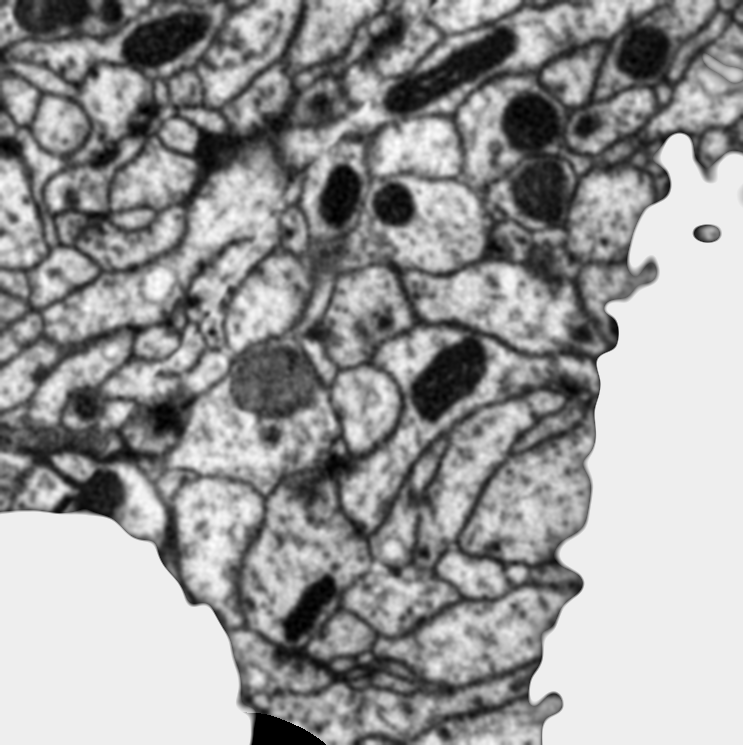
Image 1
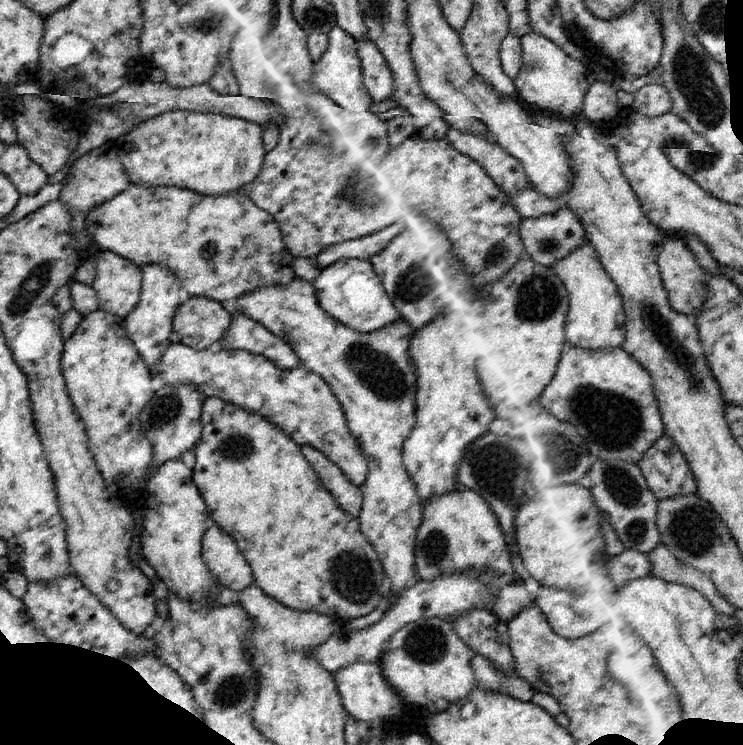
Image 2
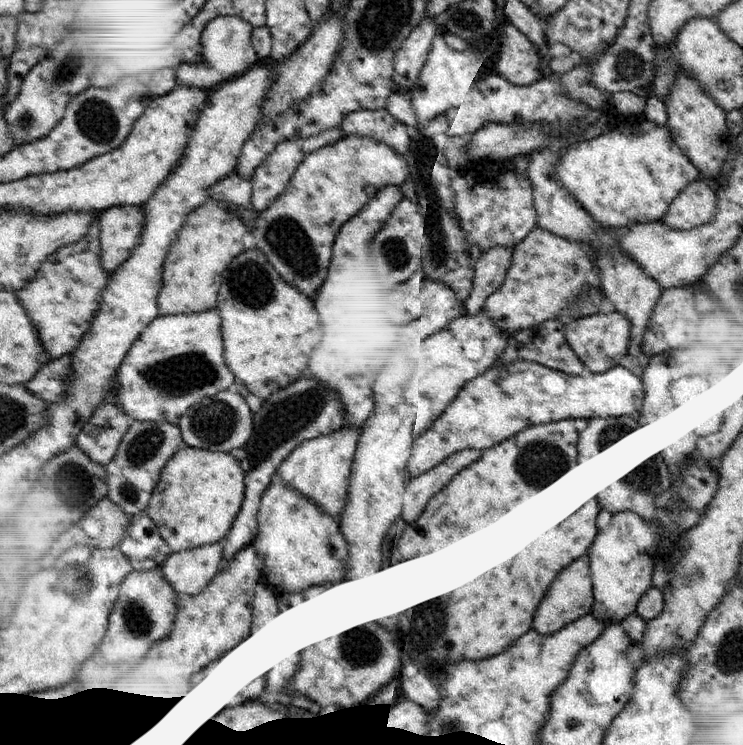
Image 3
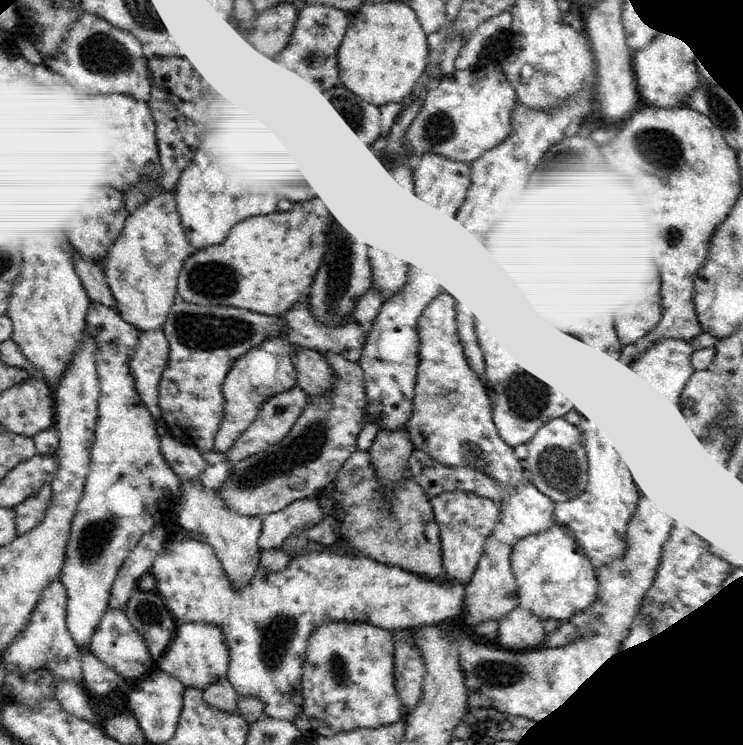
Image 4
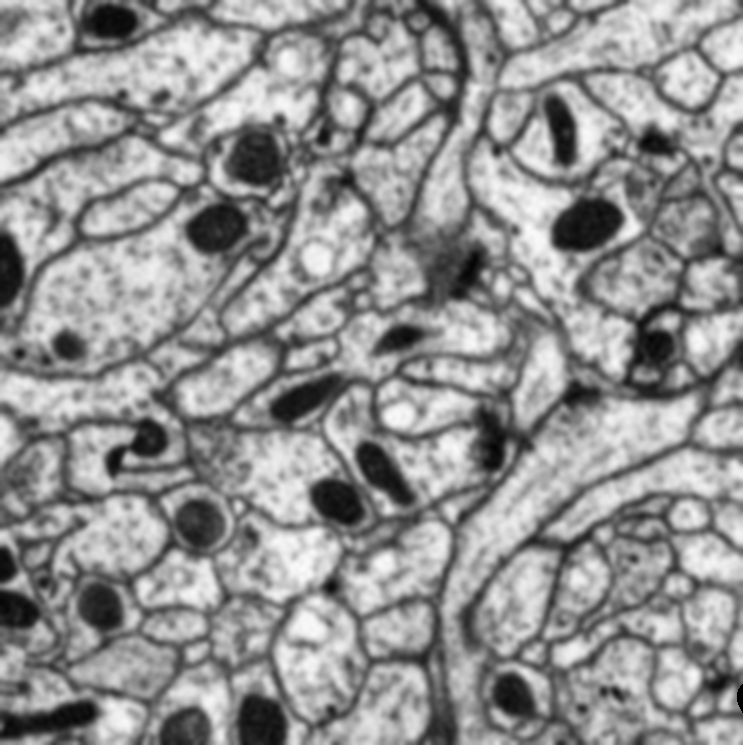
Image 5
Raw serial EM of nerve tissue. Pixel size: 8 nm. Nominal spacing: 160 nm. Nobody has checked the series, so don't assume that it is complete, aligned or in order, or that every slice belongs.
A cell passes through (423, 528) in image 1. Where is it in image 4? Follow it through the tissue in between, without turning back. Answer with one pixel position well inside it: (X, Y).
(454, 424)

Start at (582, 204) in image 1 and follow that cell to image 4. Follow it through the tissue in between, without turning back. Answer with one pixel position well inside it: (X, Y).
(384, 53)

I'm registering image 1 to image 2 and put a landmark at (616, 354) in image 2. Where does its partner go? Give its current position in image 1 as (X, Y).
(453, 125)

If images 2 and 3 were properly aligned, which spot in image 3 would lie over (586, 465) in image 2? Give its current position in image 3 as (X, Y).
(181, 431)

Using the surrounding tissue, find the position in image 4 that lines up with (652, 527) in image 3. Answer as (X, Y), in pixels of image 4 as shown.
(603, 454)

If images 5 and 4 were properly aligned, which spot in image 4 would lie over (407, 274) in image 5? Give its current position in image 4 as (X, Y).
(369, 462)

